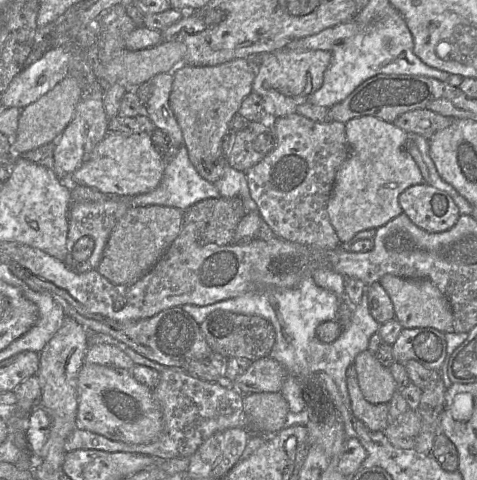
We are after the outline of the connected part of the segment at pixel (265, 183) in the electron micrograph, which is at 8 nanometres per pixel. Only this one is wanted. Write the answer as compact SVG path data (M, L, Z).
M297 113L270 121L277 144L267 156L245 172L251 197L257 204L257 212L277 237L318 249L337 248L340 239L330 223L327 205L336 172L349 155L345 124L336 121L314 122Z

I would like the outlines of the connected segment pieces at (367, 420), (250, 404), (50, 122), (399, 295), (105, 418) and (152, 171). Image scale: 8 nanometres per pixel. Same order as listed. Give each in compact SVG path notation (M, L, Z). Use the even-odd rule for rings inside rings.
M353 364L347 369L346 379L354 415L370 430L383 432L389 425L388 403L372 404L365 399Z
M281 392L243 395L243 429L250 436L271 438L285 427L288 403Z
M67 76L35 102L20 110L16 137L8 155L20 155L56 140L70 123L82 99L82 89L75 77Z
M386 274L379 283L388 293L395 319L403 328L434 328L442 333L454 333L453 313L447 298L427 279L411 279Z
M84 362L77 377L77 397L77 427L133 444L150 443L162 431L162 412L152 389L136 381L130 370Z
M151 133L108 135L69 177L69 185L96 188L102 193L135 196L155 190L161 183L166 161L154 148Z

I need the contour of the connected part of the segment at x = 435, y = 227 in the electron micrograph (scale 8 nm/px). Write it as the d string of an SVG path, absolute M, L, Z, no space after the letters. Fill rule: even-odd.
M426 182L406 188L398 201L410 221L430 233L450 229L461 215L448 193Z

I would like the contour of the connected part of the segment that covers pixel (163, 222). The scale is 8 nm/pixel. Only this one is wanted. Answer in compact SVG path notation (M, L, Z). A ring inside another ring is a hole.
M170 206L130 207L117 221L97 267L99 273L117 285L131 285L150 271L179 235L183 211Z

